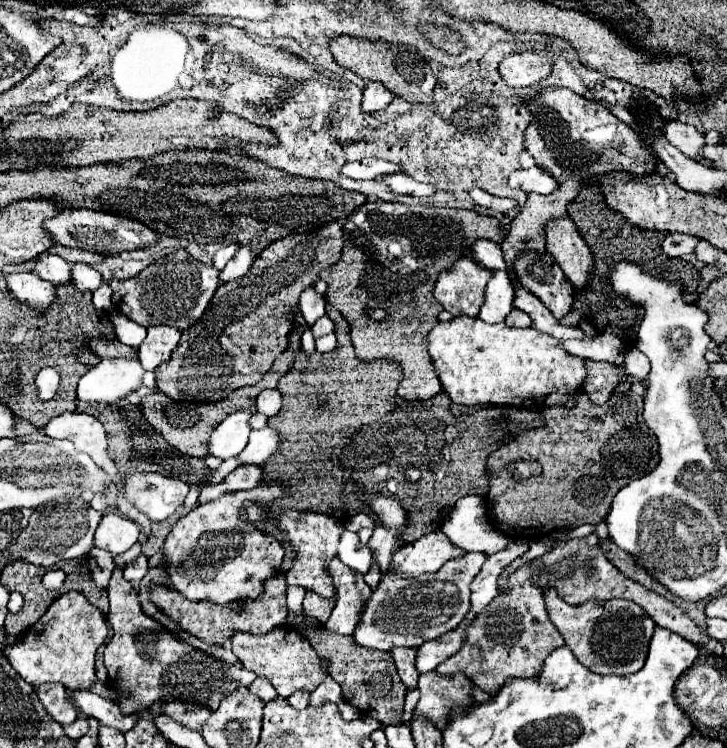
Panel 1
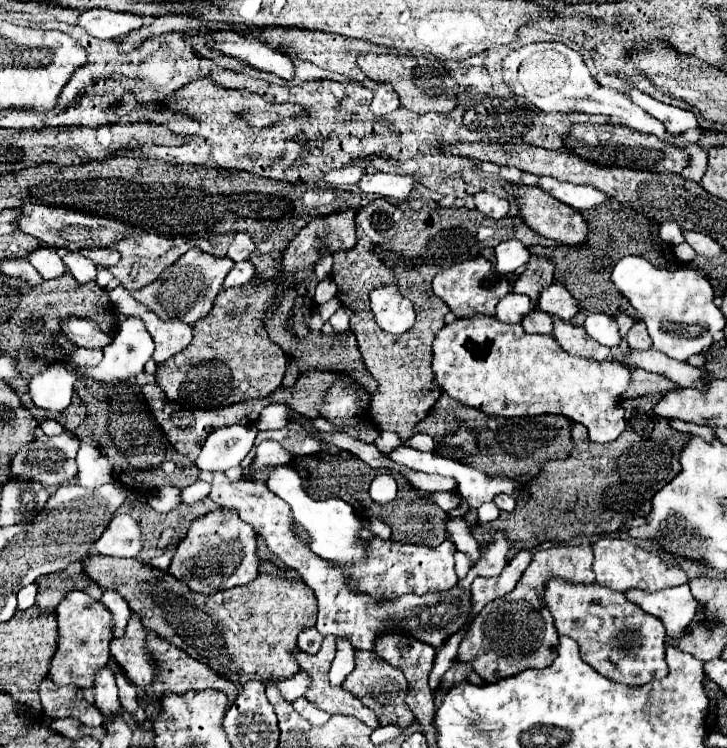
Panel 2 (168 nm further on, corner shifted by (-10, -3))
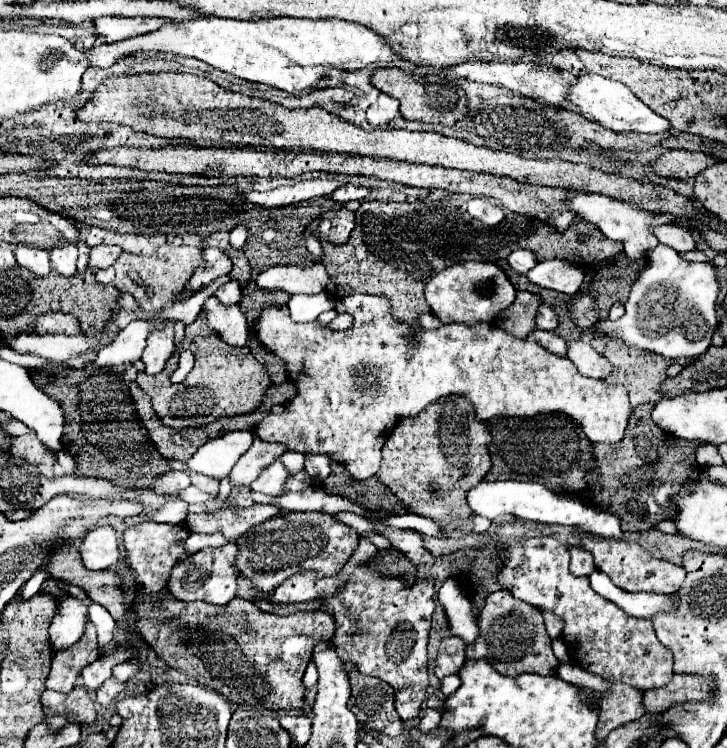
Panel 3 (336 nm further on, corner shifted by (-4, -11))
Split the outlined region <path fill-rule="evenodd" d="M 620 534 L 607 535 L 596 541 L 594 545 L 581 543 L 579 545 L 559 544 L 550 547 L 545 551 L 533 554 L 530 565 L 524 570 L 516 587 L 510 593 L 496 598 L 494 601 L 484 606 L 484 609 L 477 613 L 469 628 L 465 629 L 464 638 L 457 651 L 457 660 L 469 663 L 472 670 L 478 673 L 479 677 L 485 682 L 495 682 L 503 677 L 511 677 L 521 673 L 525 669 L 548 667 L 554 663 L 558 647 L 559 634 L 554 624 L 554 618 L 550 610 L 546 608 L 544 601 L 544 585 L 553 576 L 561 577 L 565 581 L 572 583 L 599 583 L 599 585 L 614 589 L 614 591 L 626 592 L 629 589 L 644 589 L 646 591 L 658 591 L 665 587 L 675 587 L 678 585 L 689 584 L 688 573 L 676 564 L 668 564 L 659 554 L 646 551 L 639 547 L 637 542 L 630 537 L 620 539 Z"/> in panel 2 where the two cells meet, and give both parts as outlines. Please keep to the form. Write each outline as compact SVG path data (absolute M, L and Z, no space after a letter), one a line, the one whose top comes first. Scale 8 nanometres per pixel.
M621 535L603 536L592 545L595 583L619 592L626 592L635 588L658 591L665 589L665 587L689 584L688 573L680 566L670 565L659 554L642 549L634 539L630 539L628 536L625 536L626 539L620 539L618 536Z
M588 543L559 544L533 554L530 565L524 570L516 587L510 593L496 598L477 613L457 651L457 660L469 663L485 682L511 677L525 669L548 667L554 663L559 634L550 610L544 601L544 585L553 576L572 583L595 583L594 554Z

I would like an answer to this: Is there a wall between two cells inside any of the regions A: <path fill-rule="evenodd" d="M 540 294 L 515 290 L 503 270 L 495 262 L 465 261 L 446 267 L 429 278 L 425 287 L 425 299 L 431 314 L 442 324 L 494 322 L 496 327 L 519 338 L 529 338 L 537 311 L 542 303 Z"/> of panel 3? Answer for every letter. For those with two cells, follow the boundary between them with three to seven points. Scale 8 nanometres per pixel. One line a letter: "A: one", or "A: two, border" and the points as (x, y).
A: two, border (515, 290), (514, 300), (496, 316), (494, 321)

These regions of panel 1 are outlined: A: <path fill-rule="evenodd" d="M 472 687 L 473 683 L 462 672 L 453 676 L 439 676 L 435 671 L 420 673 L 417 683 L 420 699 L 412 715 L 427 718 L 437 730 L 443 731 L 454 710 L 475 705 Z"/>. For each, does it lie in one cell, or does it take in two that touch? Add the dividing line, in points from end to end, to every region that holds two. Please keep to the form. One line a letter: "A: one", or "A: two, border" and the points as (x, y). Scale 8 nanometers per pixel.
A: one

